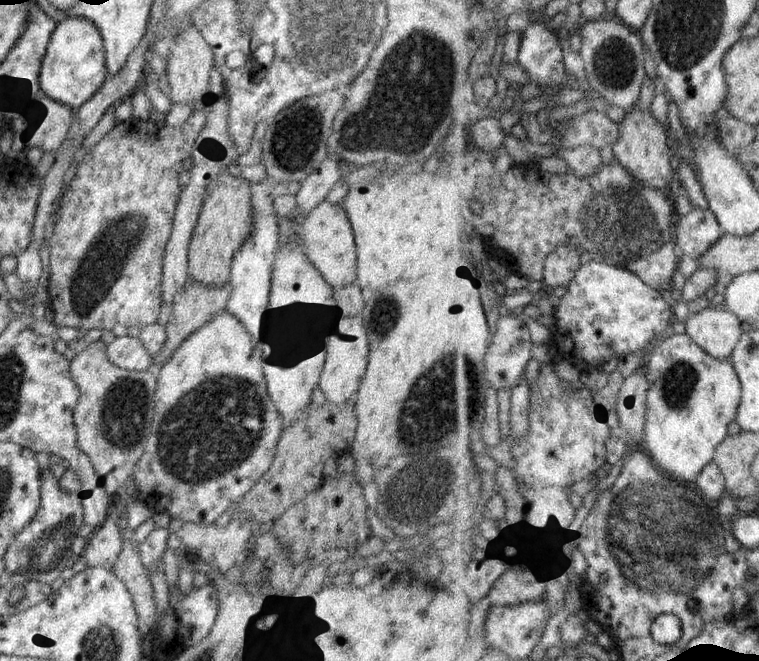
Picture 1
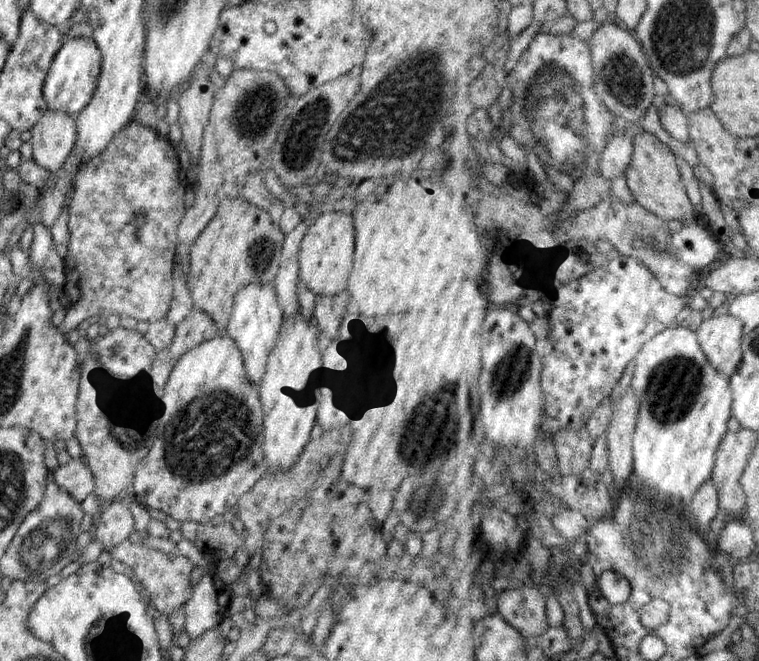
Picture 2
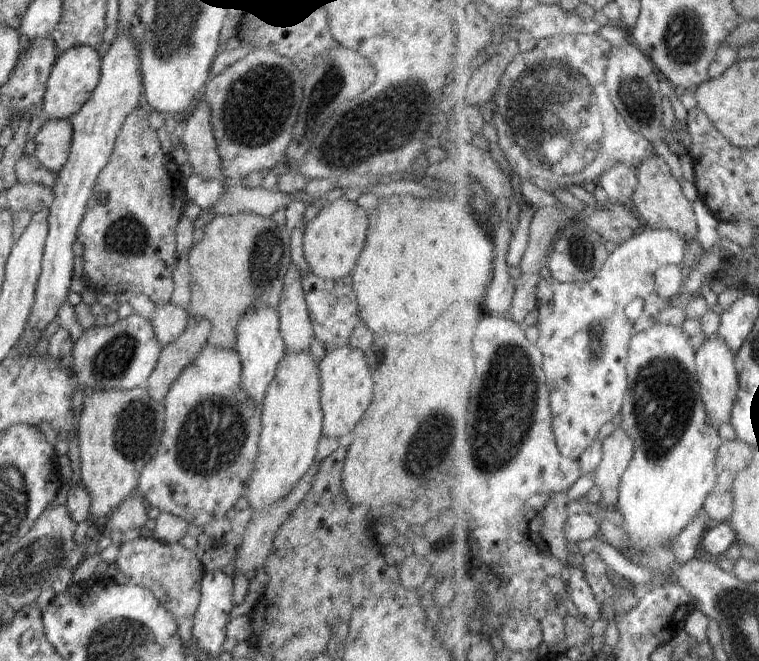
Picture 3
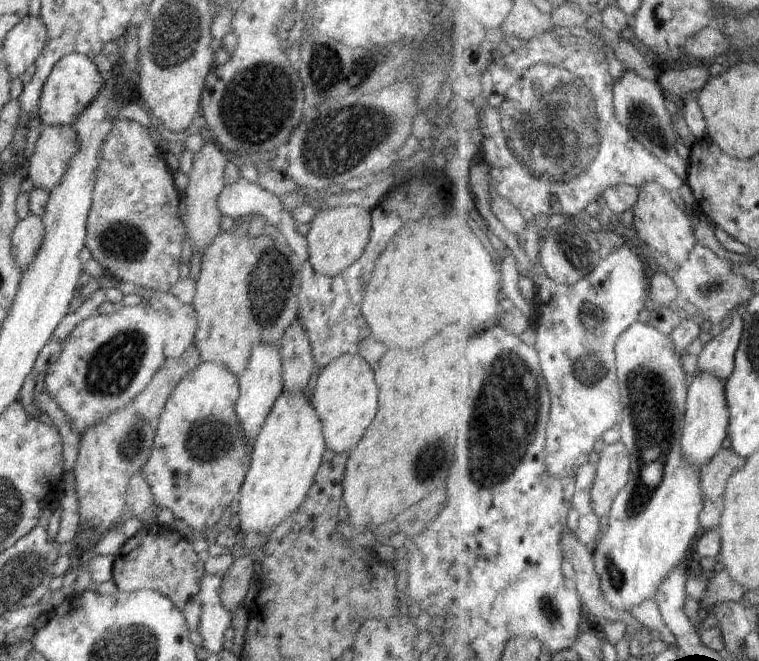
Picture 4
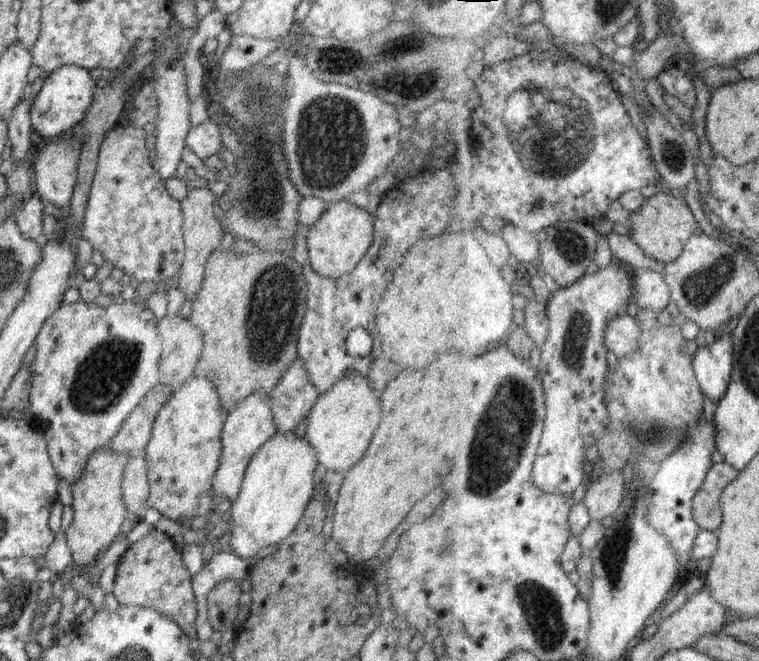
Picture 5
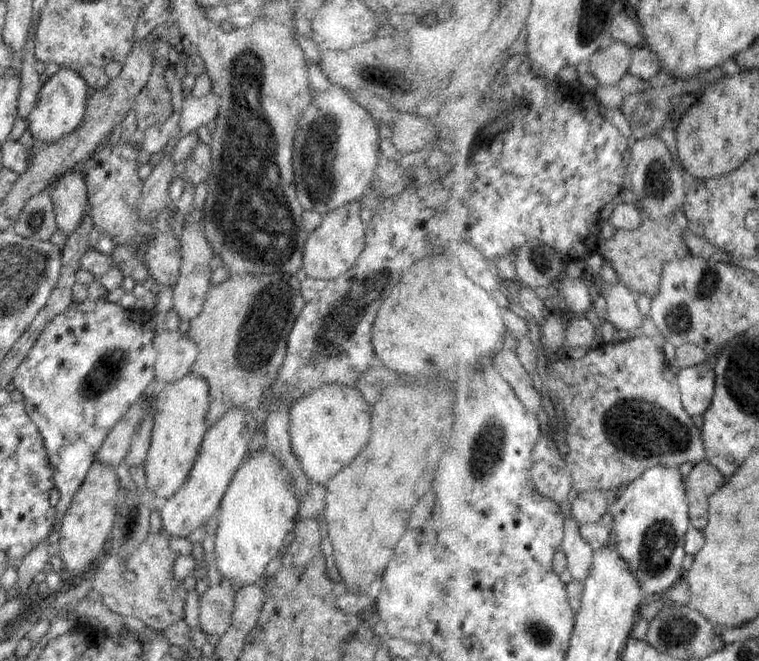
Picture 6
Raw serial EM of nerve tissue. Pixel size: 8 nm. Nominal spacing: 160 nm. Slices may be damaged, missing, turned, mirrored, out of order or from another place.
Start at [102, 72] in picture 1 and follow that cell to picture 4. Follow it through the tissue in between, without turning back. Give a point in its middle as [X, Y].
[74, 82]

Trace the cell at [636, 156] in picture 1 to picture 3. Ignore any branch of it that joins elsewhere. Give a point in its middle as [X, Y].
[660, 201]

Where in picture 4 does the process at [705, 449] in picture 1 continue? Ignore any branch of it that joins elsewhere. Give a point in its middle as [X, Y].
[656, 521]

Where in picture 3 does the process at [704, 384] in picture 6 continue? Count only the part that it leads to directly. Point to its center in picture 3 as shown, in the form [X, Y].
[739, 321]

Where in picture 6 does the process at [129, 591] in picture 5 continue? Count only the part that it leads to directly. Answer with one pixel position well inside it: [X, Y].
[143, 587]

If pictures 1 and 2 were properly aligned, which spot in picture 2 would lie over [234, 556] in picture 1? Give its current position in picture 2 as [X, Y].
[226, 553]

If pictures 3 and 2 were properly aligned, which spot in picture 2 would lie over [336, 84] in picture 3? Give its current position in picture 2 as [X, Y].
[337, 86]

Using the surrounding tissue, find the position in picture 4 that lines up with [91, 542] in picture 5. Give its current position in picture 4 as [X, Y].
[89, 532]

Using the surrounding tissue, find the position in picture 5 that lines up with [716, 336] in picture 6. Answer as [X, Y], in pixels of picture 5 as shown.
[727, 325]

